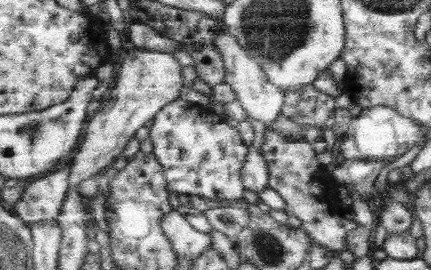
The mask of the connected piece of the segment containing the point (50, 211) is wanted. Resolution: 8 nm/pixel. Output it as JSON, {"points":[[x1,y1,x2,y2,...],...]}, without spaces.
{"points":[[71,165,36,179,16,204,21,219,31,226,42,221,59,220,70,190]]}

